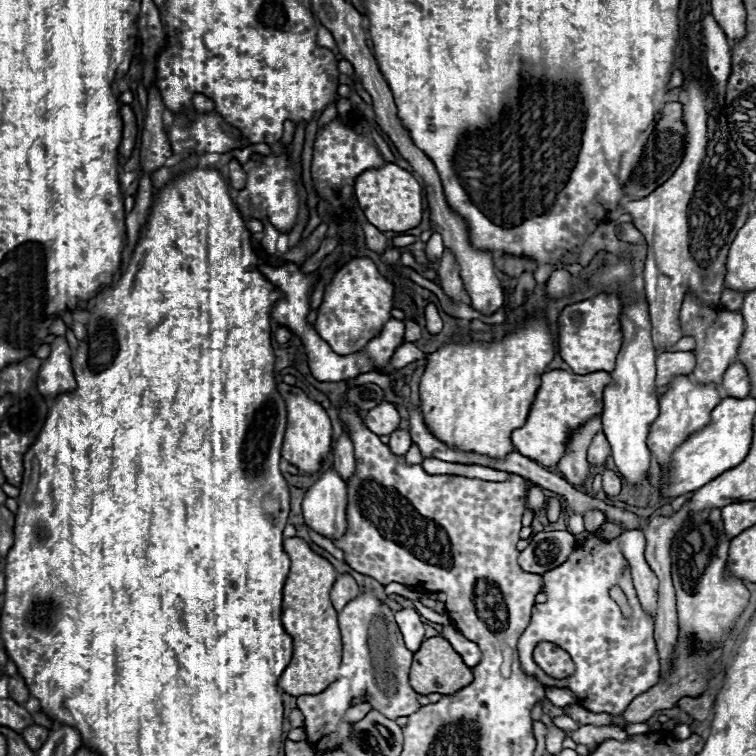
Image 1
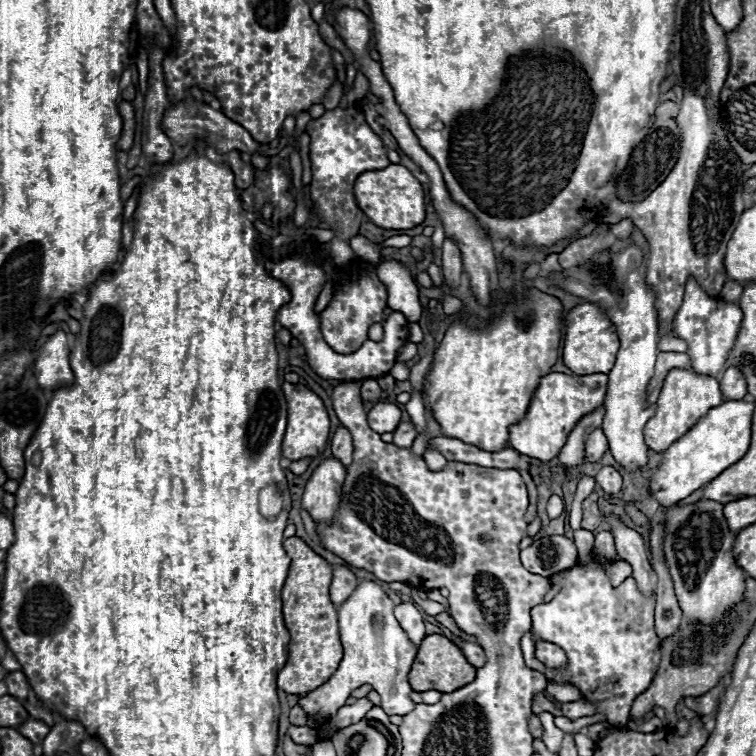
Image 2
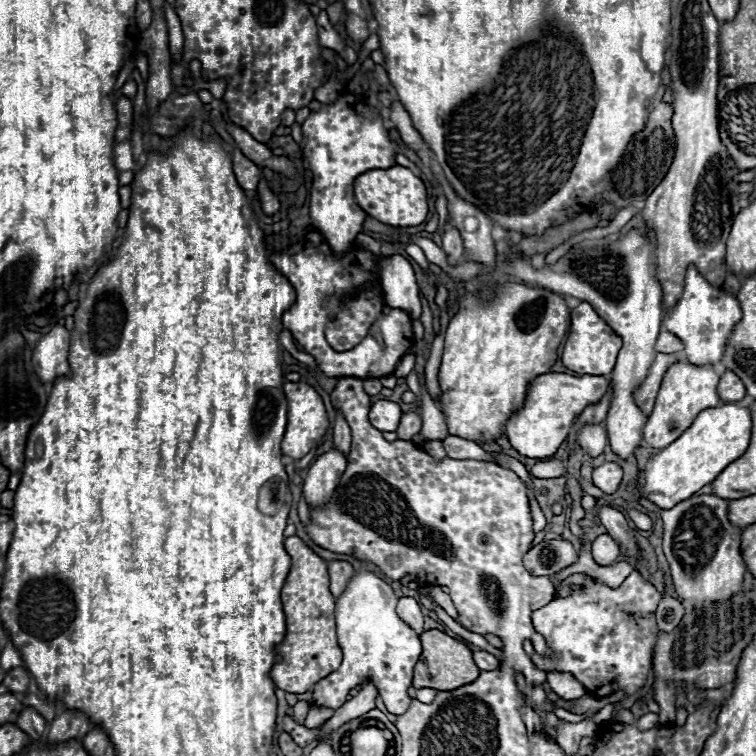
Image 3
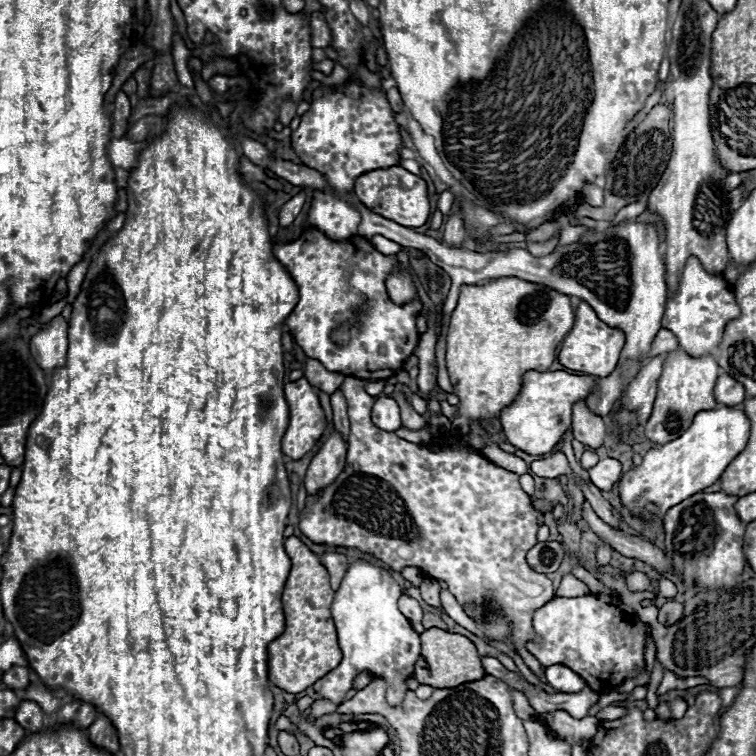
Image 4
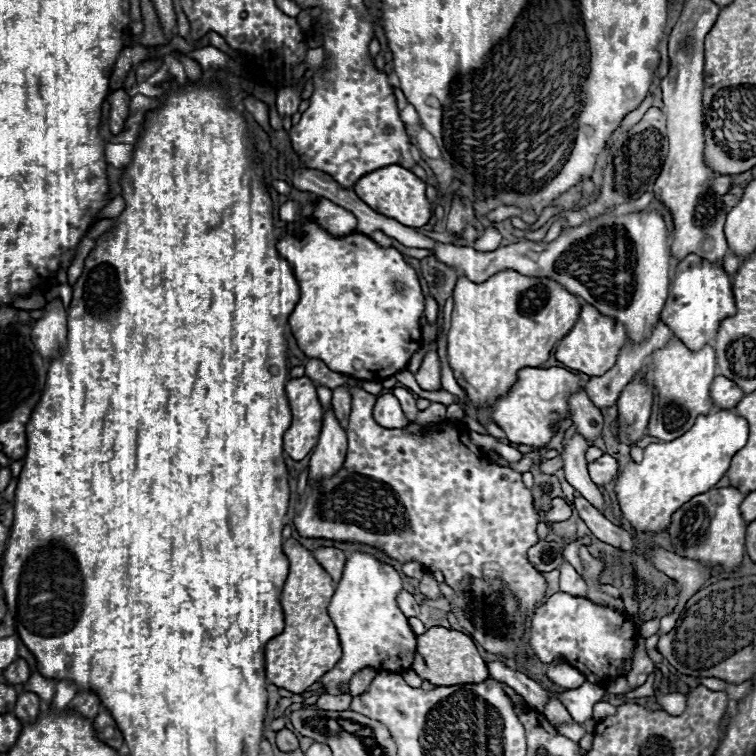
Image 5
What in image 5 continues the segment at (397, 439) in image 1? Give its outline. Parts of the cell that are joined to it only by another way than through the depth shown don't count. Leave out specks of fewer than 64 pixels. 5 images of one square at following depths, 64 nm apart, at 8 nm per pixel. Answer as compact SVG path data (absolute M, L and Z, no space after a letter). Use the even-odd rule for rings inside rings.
M394 388L392 394L400 400L400 406L402 406L406 418L410 418L410 422L414 422L416 414L418 414L418 408L416 408L416 398L412 396L412 392L408 388Z

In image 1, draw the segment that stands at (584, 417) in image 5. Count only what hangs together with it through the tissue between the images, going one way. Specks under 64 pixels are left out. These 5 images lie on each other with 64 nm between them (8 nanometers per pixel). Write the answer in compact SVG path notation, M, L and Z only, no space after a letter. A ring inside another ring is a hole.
M600 432L592 438L592 444L588 448L588 462L594 466L604 464L604 460L610 456L610 444L606 442L606 436Z

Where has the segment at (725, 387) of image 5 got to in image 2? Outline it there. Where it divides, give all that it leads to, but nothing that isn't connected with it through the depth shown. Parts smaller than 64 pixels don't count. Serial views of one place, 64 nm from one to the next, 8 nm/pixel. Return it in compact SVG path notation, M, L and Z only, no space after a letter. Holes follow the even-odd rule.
M726 370L720 380L720 390L724 400L742 400L746 396L746 380L738 370Z

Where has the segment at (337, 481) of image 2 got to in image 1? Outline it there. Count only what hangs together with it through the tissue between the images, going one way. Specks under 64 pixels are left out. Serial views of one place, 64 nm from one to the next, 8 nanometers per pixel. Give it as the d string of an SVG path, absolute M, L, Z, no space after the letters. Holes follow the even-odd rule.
M328 468L308 488L302 502L306 524L318 534L332 538L346 532L346 482Z

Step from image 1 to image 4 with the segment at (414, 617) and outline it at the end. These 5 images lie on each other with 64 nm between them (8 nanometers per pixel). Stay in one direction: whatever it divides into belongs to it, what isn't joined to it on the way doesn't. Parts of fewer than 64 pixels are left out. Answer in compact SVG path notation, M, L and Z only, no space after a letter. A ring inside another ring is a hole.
M402 594L402 596L400 596L398 608L400 608L400 612L402 612L408 620L416 620L416 622L422 620L422 608L420 608L420 604L418 604L414 598L410 598L408 594Z

